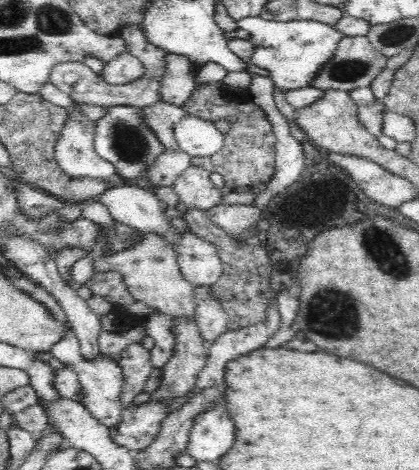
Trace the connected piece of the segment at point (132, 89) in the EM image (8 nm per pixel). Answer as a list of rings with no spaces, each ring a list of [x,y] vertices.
[[[132,23],[123,26],[118,34],[122,35],[126,41],[128,52],[133,53],[136,58],[144,63],[144,76],[128,84],[108,84],[99,74],[96,74],[86,63],[83,62],[65,62],[56,64],[50,70],[49,81],[56,85],[62,92],[71,96],[75,102],[84,104],[94,104],[96,106],[113,107],[114,105],[134,105],[134,107],[145,108],[152,106],[156,102],[162,101],[160,97],[160,86],[164,72],[166,72],[166,56],[169,52],[162,50],[150,43],[144,35],[143,23]]]

